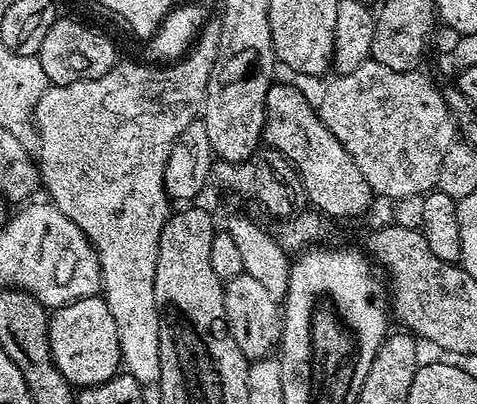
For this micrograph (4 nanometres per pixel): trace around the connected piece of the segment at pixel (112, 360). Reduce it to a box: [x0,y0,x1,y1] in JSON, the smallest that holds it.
[47,295,121,386]

